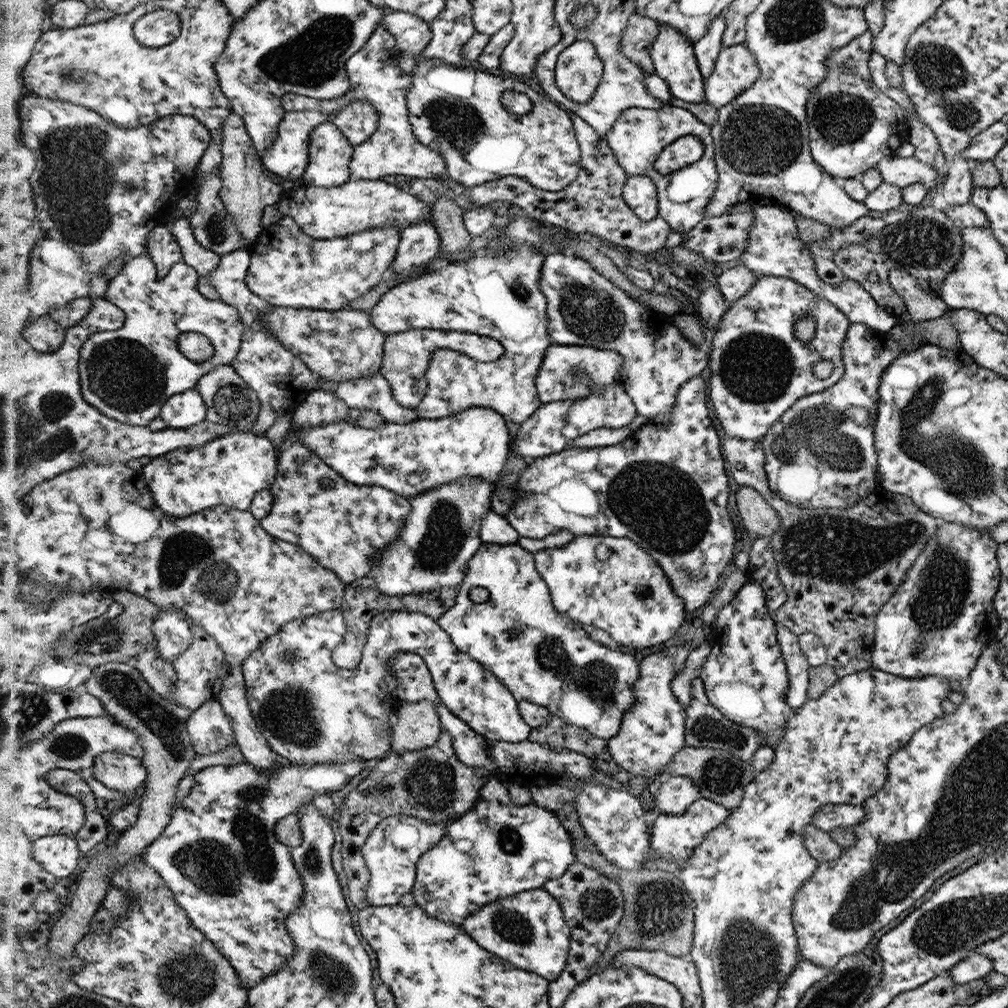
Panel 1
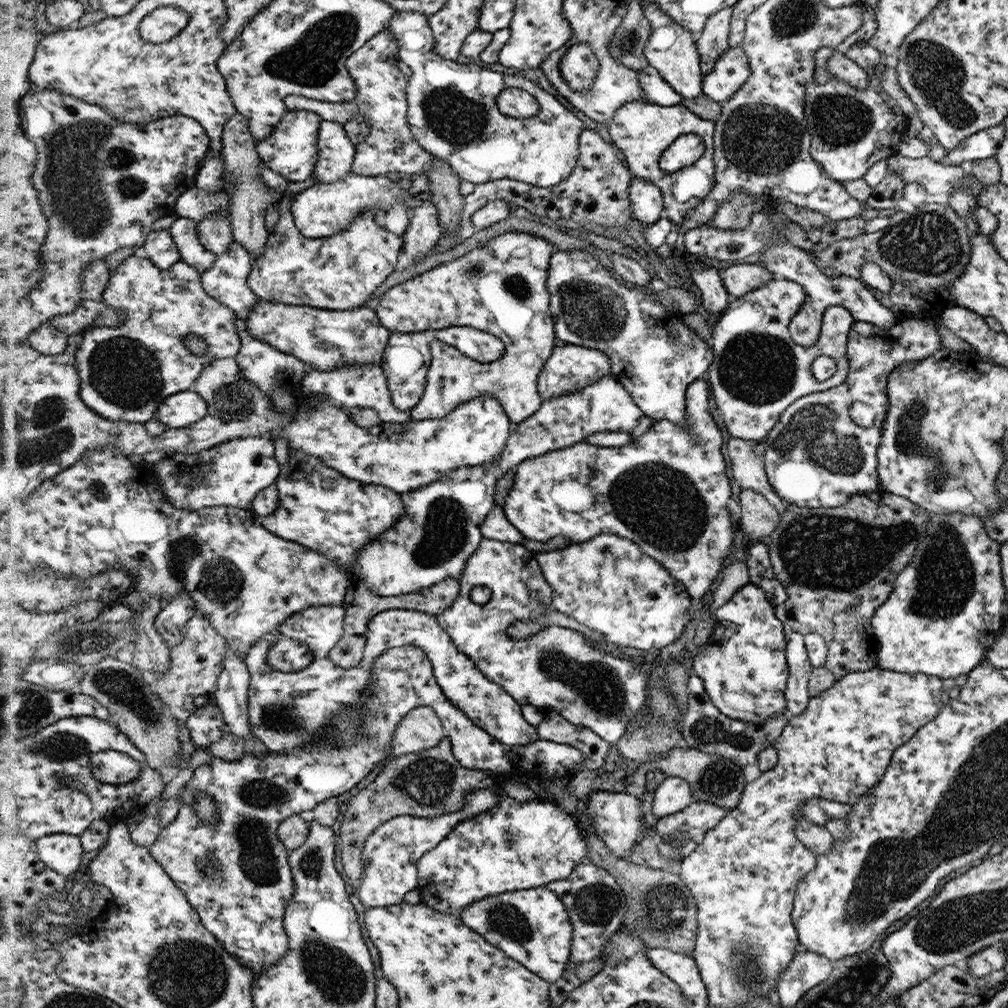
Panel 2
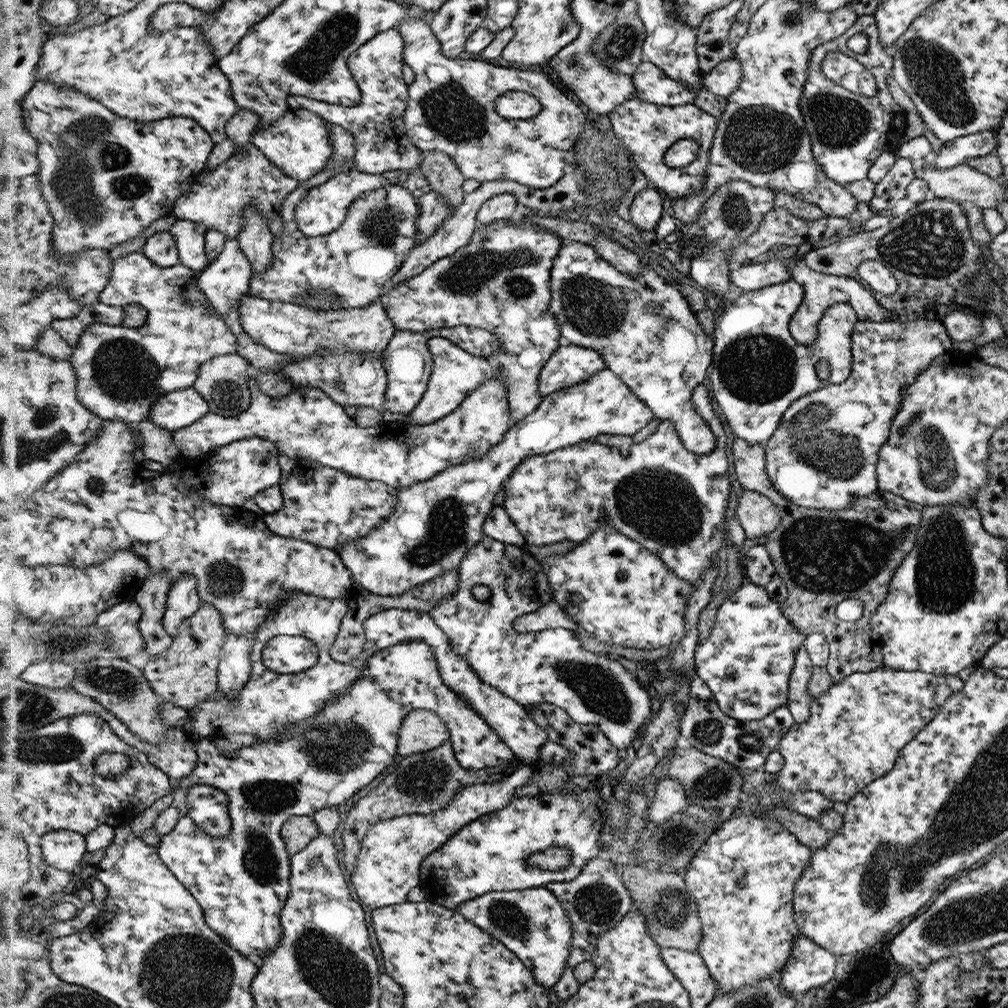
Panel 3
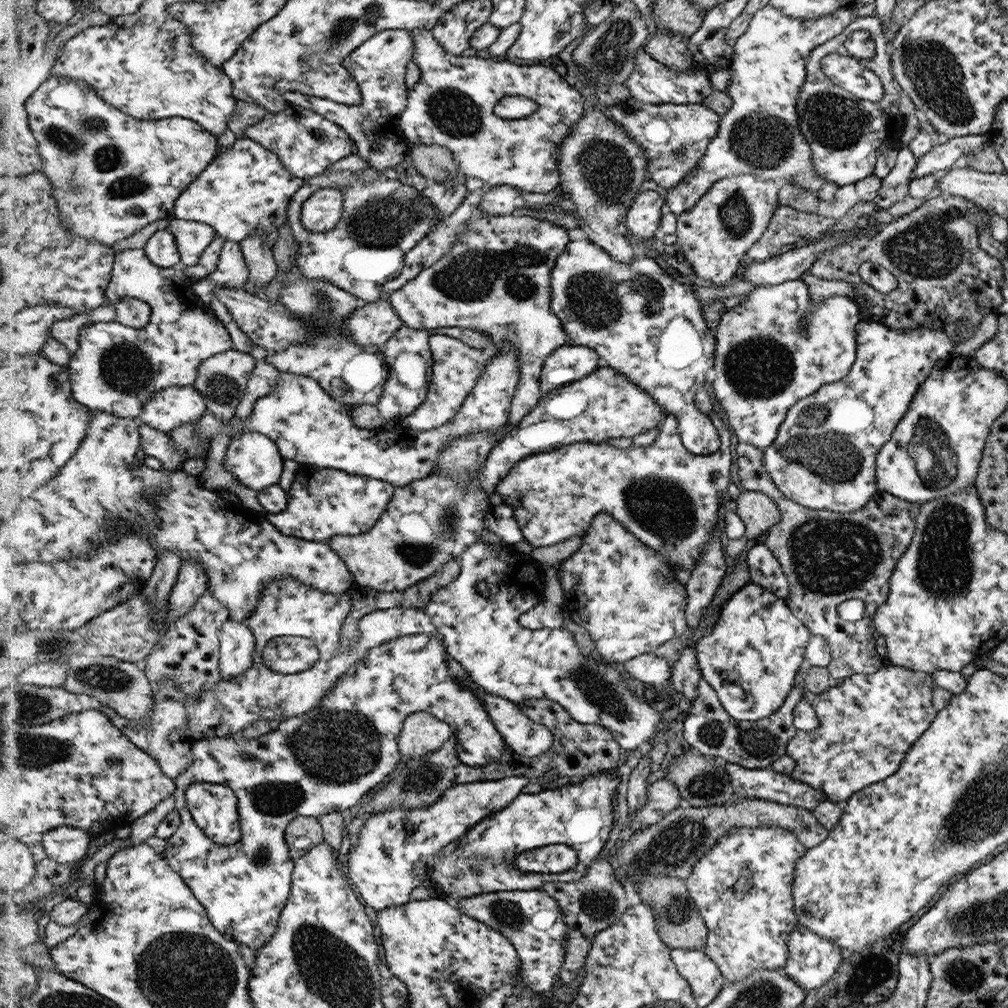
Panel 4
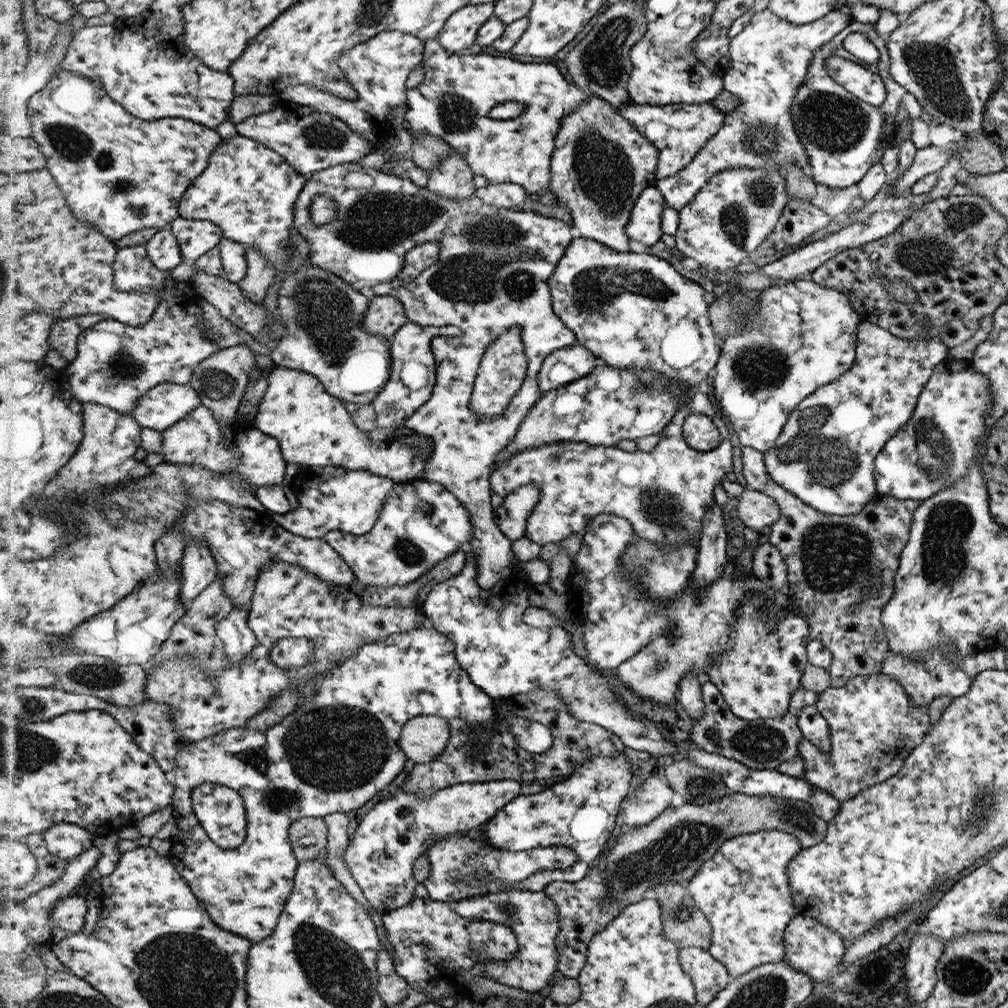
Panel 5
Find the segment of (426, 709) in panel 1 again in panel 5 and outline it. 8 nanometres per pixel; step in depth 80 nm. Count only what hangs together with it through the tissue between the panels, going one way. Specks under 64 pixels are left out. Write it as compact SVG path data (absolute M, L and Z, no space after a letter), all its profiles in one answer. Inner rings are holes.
M418 715L404 726L399 745L410 760L427 763L445 749L451 736L452 727L445 718Z

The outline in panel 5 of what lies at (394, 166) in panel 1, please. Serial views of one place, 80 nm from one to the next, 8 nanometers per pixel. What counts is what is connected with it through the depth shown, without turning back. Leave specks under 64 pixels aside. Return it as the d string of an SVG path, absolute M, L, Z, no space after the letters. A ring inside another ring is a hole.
M399 30L378 33L368 41L354 45L353 49L339 58L339 67L356 90L356 99L340 99L313 84L288 86L279 94L280 99L342 119L354 132L359 132L362 138L371 140L369 143L374 151L381 150L387 145L386 138L396 132L391 127L393 124L389 121L389 114L407 102L406 80L416 66L423 66L423 48L424 41L414 35Z

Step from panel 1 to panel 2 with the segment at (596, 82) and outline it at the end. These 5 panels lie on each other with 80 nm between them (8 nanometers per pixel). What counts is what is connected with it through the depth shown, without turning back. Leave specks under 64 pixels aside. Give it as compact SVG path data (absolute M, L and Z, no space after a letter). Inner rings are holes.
M588 44L577 45L561 58L561 75L569 83L570 90L590 91L596 78L599 62Z

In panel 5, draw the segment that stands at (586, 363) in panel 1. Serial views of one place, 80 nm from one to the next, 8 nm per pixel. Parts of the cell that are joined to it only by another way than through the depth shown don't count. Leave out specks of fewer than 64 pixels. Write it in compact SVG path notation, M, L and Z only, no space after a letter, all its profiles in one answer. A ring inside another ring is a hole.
M582 345L564 347L550 354L538 373L538 384L543 393L569 385L591 373L599 361Z

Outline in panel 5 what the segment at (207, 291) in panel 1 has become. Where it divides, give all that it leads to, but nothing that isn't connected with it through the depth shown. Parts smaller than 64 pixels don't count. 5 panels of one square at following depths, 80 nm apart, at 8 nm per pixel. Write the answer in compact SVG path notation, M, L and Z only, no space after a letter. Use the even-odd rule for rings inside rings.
M180 217L172 224L177 234L186 263L195 263L225 239L224 231L219 223L210 220Z

